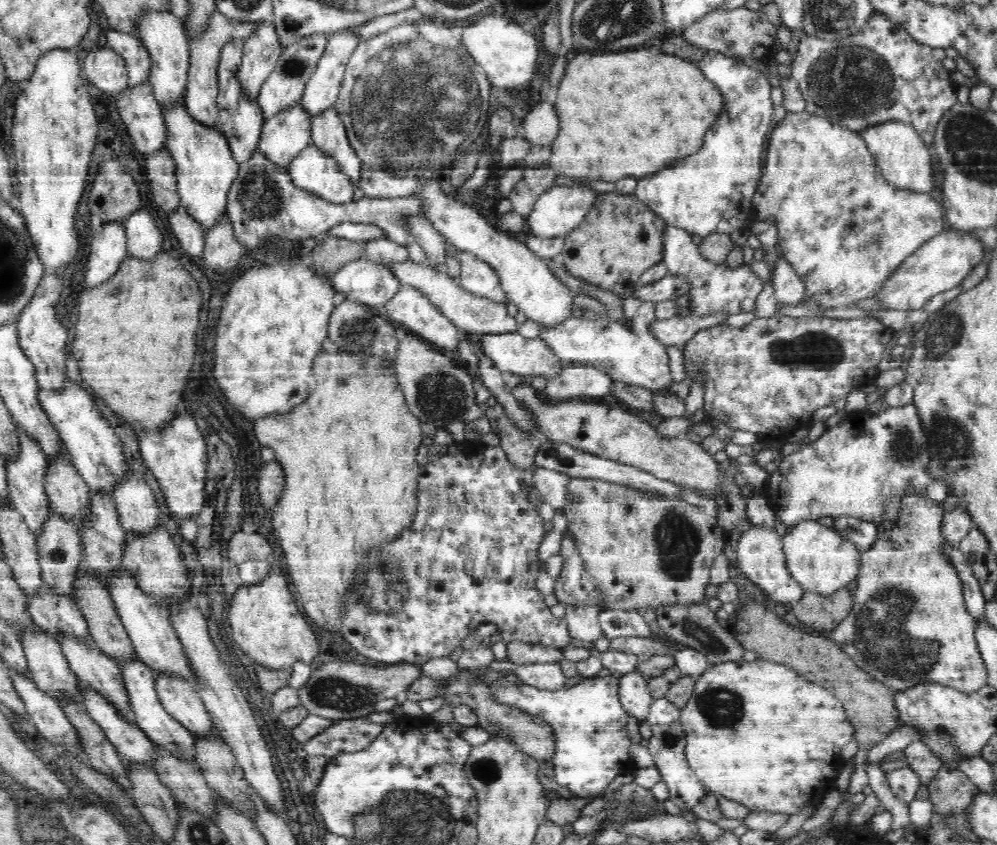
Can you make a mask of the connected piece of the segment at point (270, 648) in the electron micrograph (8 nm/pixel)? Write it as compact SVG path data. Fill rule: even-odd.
M279 567L271 568L268 578L250 588L239 588L228 603L229 614L225 616L232 627L234 640L246 658L256 666L280 672L294 672L296 664L306 664L309 668L320 656L320 642L304 614L300 614L298 603L288 589L288 577L280 574Z

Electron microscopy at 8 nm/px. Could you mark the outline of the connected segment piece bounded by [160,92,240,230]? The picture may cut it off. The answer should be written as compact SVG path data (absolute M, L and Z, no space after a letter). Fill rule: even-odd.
M184 92L162 104L160 113L166 127L163 148L176 168L179 203L208 230L226 213L228 192L238 175L240 162L235 159L227 136L221 130L208 127L191 115Z

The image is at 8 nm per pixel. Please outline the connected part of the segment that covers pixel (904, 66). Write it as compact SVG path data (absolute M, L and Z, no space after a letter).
M875 12L860 32L837 41L825 41L802 31L795 59L790 65L791 76L798 83L806 112L857 133L880 123L908 123L918 131L928 146L933 143L934 132L942 114L957 103L956 86L950 78L951 73L945 71L942 63L932 57L932 49L916 42L898 20Z

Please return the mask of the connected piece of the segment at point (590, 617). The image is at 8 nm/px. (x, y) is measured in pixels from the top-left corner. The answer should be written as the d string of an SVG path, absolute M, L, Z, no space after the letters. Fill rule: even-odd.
M598 604L595 607L568 607L562 618L569 628L572 639L593 640L602 638L600 625L595 624L595 616L602 612L602 607Z

